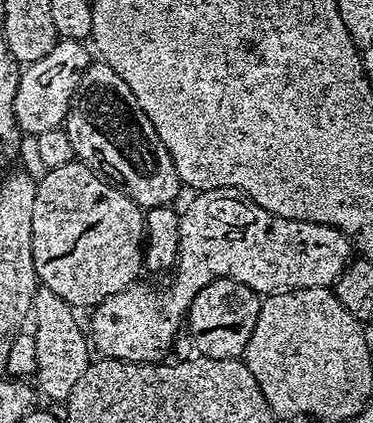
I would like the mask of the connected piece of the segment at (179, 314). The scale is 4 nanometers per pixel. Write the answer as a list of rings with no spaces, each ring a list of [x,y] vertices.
[[[236,187],[201,191],[194,198],[187,208],[182,208],[179,217],[181,245],[171,284],[158,291],[144,281],[136,281],[94,308],[95,324],[91,331],[89,327],[89,335],[100,356],[124,359],[126,363],[166,360],[175,334],[184,326],[193,297],[214,279],[232,279],[266,297],[278,291],[330,288],[352,262],[351,240],[327,223],[274,215]]]

